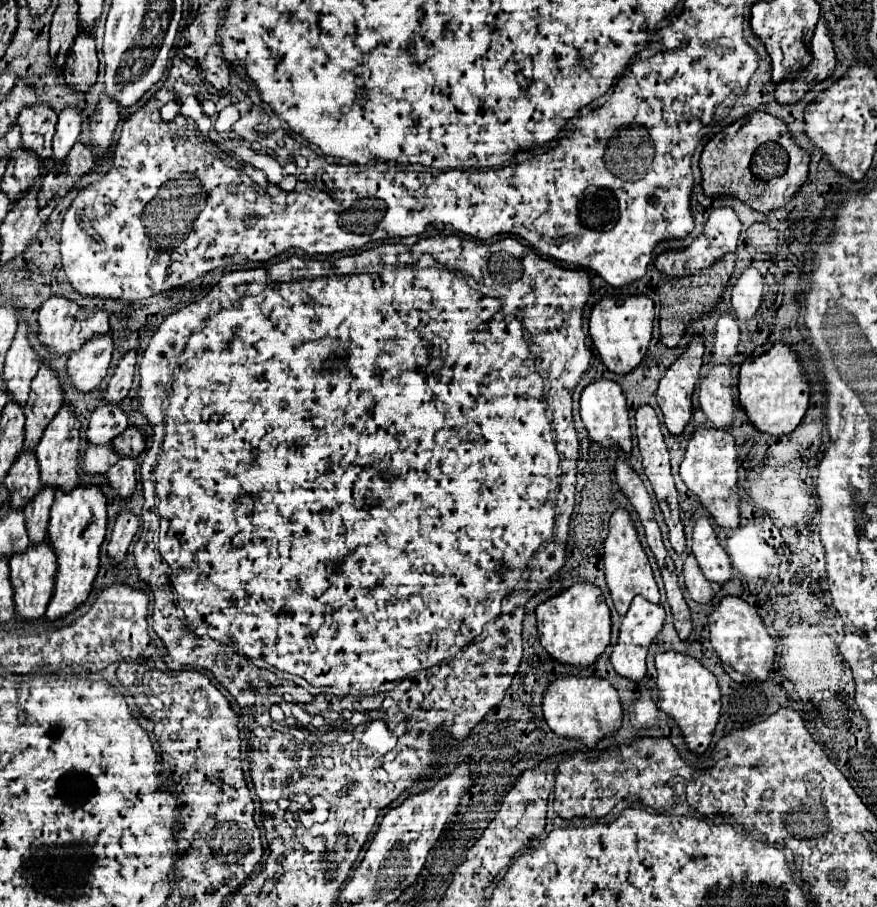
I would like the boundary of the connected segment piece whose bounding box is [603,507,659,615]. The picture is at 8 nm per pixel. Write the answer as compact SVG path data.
M617 507L609 519L609 535L603 543L603 563L605 563L607 587L611 591L611 597L613 597L613 603L615 603L615 609L619 611L619 615L627 613L631 599L635 595L643 595L651 603L659 603L659 589L657 589L649 559L643 551L643 545L639 541L631 515L623 507Z

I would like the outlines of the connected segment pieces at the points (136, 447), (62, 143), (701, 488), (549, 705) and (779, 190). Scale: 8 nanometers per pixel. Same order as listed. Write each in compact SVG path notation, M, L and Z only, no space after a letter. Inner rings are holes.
M131 425L119 437L115 437L115 441L111 441L111 445L119 455L137 457L145 449L145 435L141 433L139 427Z
M75 107L63 109L63 113L59 113L57 131L53 137L53 157L57 161L69 155L71 145L75 145L79 133L81 133L81 113Z
M697 427L691 435L685 459L681 463L681 479L697 495L697 499L707 507L717 525L737 527L739 525L739 495L737 495L737 451L735 441L729 431L715 427Z
M561 675L553 679L543 693L543 717L551 731L561 737L581 739L587 747L595 747L597 741L609 733L615 733L621 727L621 703L615 687L601 677L579 677L579 675Z
M759 109L727 125L723 131L719 131L713 139L707 141L699 163L703 173L701 187L709 197L715 197L715 193L733 195L745 201L747 205L751 205L753 209L767 213L771 209L785 205L791 199L791 195L797 193L801 183L807 179L809 161L811 155L803 147L799 145L795 147L787 123ZM731 139L737 139L733 147L731 147ZM737 173L749 173L749 175L737 175Z

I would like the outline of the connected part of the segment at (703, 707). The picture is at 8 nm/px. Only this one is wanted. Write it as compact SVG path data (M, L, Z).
M677 651L657 653L655 667L659 675L657 705L663 711L667 711L675 719L675 723L681 727L687 747L695 753L703 753L711 743L711 735L715 731L715 725L719 721L719 711L721 711L721 689L717 685L717 677L707 667L703 667L697 659Z

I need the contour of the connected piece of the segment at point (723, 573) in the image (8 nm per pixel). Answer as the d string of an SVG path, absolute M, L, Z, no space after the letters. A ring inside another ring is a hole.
M699 517L693 525L691 551L709 581L725 583L731 579L731 561L725 549L719 545L713 527L707 517Z

